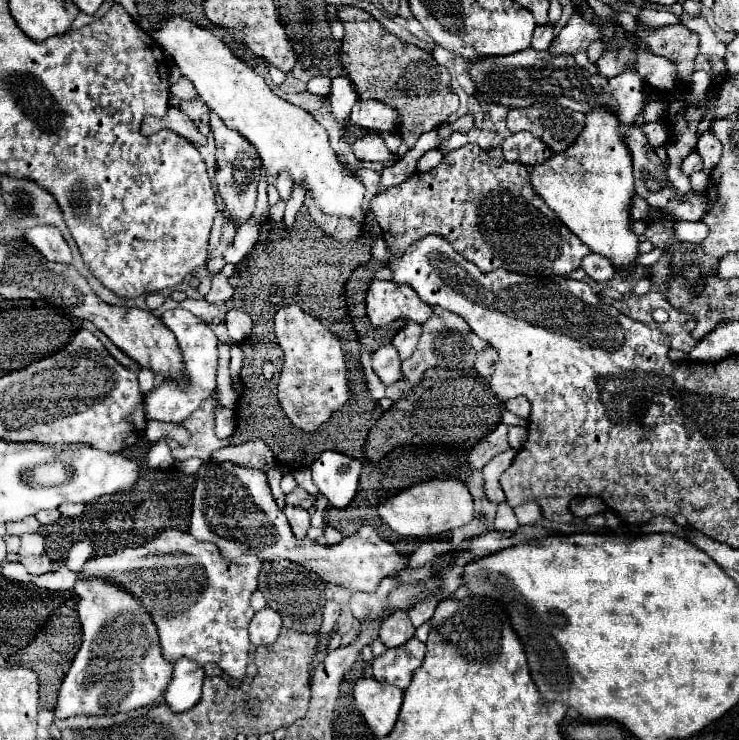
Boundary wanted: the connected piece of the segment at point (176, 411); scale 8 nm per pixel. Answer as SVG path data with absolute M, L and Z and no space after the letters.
M185 309L165 311L161 315L161 321L167 329L171 329L177 335L185 369L187 369L188 382L179 384L177 381L163 381L158 389L152 390L145 398L145 415L148 420L179 423L187 419L215 391L215 373L217 373L217 359L219 359L217 337L207 323L203 323L199 317L195 317Z

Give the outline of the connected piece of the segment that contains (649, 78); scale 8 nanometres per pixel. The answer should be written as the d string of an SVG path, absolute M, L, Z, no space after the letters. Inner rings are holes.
M635 47L635 71L647 83L651 83L653 87L663 89L663 91L673 89L675 85L669 85L669 83L677 81L677 69L669 59L651 55L639 47Z

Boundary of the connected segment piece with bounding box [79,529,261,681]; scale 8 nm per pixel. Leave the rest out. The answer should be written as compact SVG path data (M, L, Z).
M169 529L143 547L119 549L113 555L89 559L83 571L79 573L79 579L103 577L103 579L109 579L113 583L127 587L143 603L143 607L151 611L151 617L155 619L155 625L159 629L163 655L169 663L175 663L181 657L189 657L197 661L199 665L217 663L229 677L241 681L247 675L247 663L249 663L251 643L249 643L247 627L255 615L249 599L253 591L257 589L259 571L261 571L261 559L257 555L225 559L213 543L197 541L187 531Z

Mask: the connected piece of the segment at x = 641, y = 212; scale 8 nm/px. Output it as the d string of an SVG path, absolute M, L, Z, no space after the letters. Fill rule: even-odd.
M635 193L635 197L631 199L631 207L629 207L629 215L631 215L631 221L643 221L647 219L649 215L649 205Z

